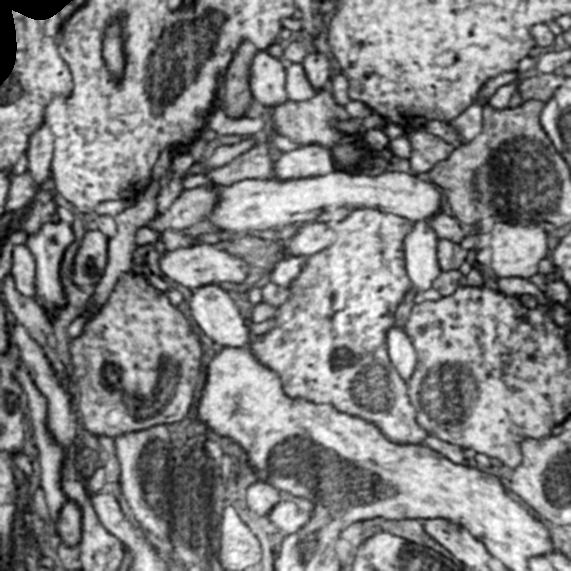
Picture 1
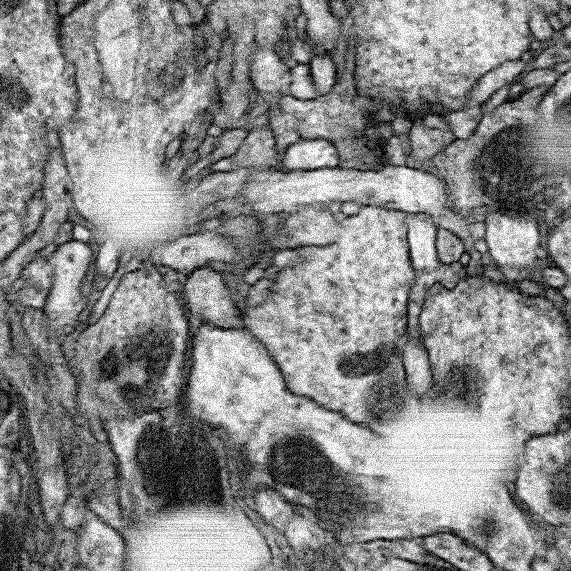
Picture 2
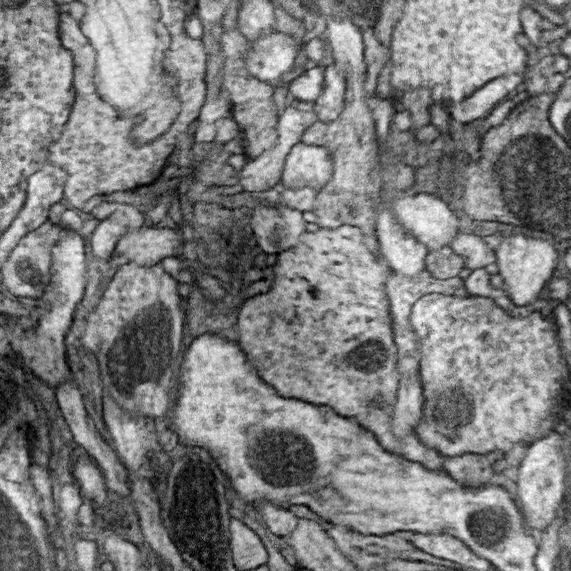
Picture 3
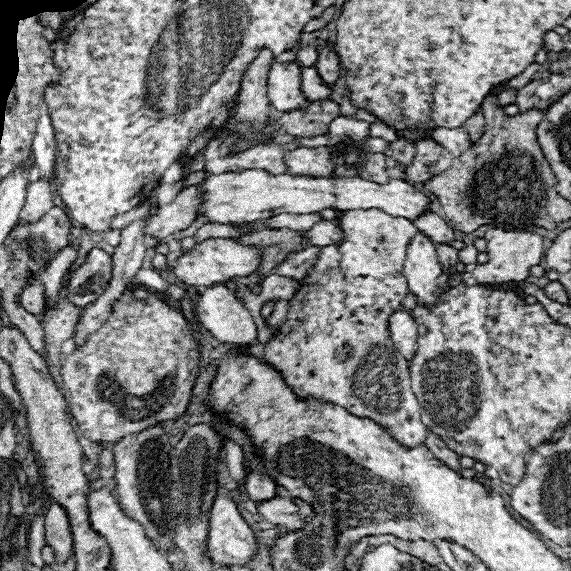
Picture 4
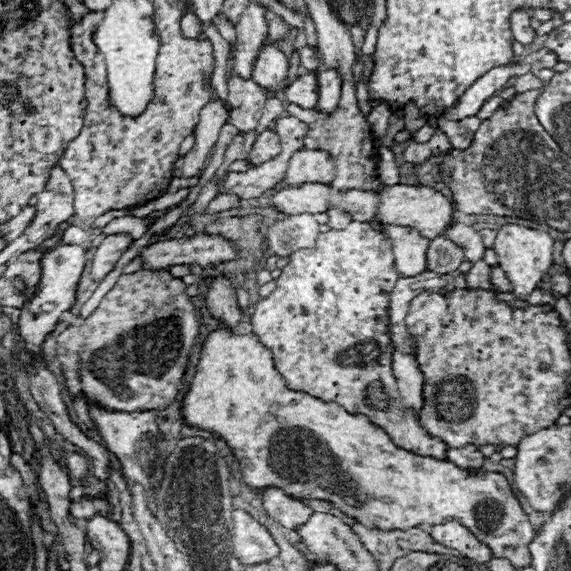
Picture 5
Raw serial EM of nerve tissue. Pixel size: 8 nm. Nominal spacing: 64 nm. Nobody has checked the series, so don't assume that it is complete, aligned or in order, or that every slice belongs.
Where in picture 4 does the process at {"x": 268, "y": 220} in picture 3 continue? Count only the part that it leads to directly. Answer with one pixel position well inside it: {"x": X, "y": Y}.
{"x": 325, "y": 234}

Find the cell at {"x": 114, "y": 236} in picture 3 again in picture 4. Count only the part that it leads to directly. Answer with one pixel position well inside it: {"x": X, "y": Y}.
{"x": 90, "y": 280}

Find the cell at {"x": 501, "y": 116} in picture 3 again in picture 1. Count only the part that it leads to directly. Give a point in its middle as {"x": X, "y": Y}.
{"x": 500, "y": 101}

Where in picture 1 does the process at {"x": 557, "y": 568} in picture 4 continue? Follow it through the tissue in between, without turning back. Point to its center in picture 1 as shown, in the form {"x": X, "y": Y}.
{"x": 356, "y": 474}

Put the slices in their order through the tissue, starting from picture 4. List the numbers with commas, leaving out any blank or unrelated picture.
4, 1, 2, 5, 3

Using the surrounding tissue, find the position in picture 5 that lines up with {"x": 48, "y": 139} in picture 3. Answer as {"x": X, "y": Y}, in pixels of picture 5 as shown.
{"x": 61, "y": 156}

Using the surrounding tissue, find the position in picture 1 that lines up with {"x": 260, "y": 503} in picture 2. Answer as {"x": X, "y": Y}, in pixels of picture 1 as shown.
{"x": 253, "y": 500}

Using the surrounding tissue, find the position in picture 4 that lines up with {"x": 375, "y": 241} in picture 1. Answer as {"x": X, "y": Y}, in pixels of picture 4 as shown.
{"x": 377, "y": 241}

